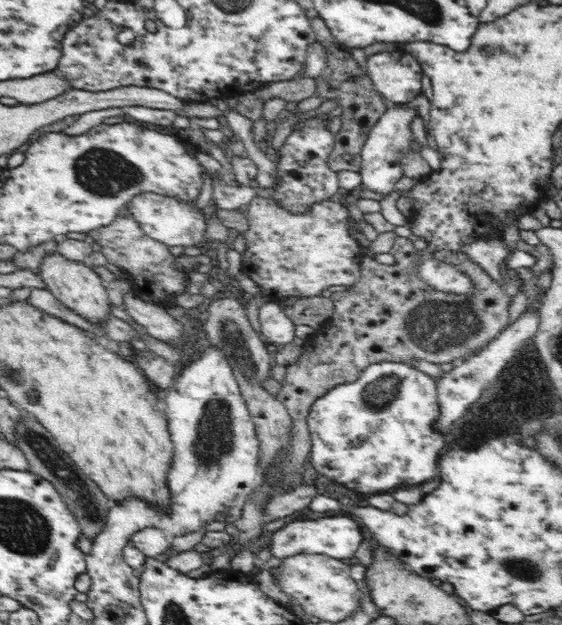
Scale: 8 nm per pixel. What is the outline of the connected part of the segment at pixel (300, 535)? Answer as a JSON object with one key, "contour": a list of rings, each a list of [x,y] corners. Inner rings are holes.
{"contour":[[[335,515],[318,519],[296,520],[270,534],[270,552],[275,558],[287,558],[297,554],[319,554],[332,559],[351,558],[363,541],[363,532],[353,517]]]}

